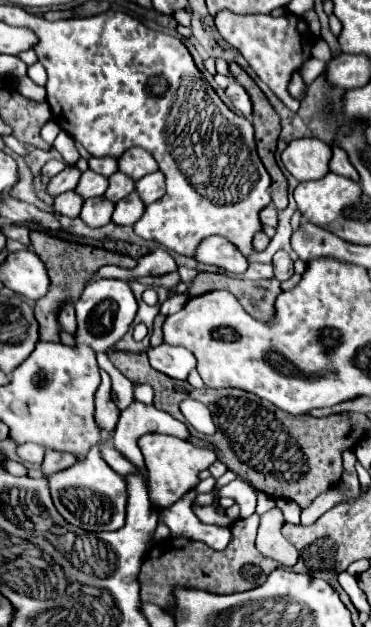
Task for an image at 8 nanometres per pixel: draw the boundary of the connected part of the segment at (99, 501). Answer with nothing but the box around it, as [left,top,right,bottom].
[48,445,126,531]

